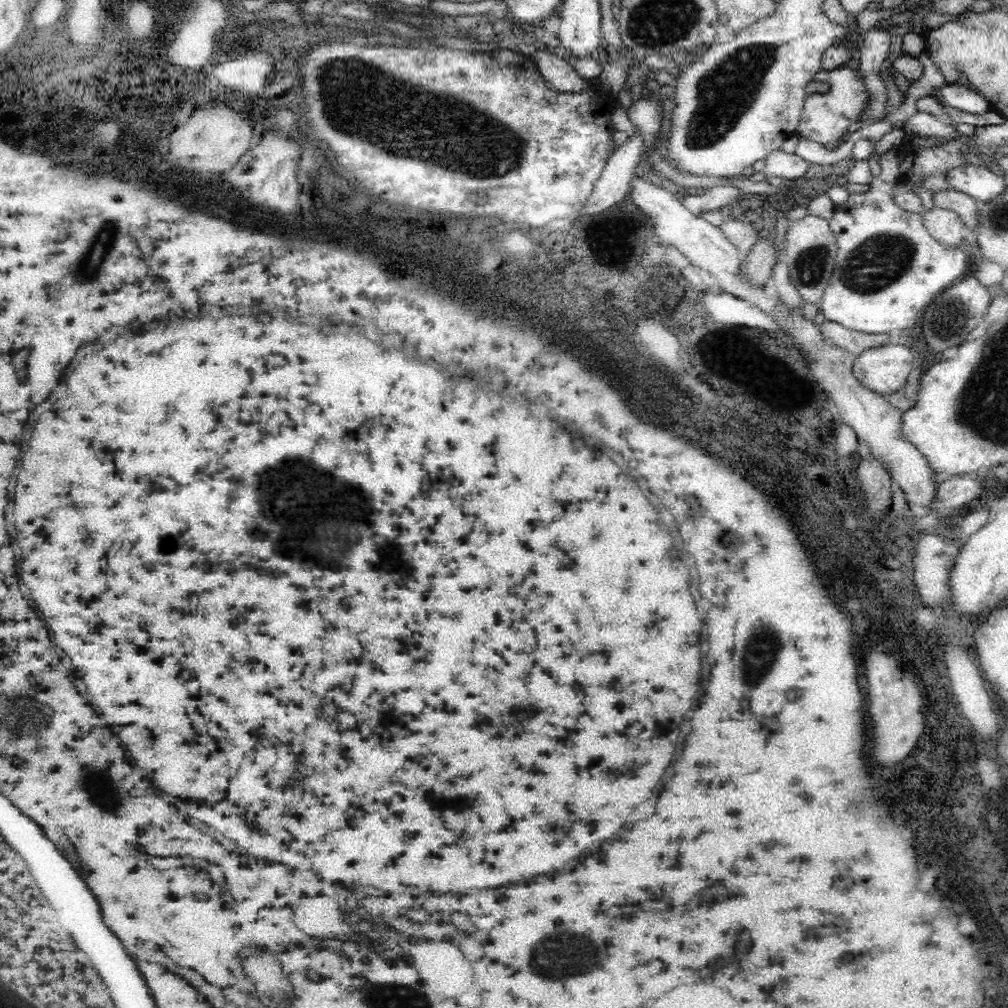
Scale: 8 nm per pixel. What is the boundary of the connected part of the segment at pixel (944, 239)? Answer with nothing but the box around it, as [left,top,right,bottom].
[923,206,964,247]

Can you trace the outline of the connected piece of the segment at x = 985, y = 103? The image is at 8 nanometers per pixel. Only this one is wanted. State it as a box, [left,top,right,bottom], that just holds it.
[937,84,992,115]

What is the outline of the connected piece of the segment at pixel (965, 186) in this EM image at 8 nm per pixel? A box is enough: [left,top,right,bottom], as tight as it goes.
[947,164,1007,204]

